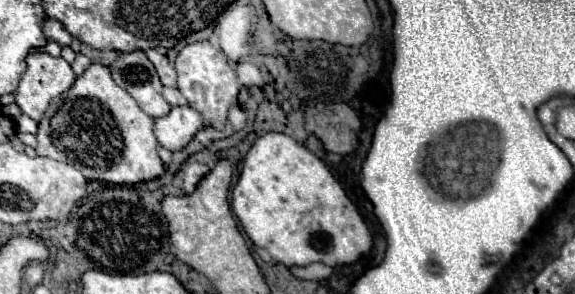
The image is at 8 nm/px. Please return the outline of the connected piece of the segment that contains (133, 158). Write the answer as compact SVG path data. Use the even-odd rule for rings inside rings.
M90 64L84 74L76 76L70 90L50 102L36 140L38 156L66 162L88 180L134 186L164 174L164 164L156 154L154 120L110 78L110 68L104 64Z

